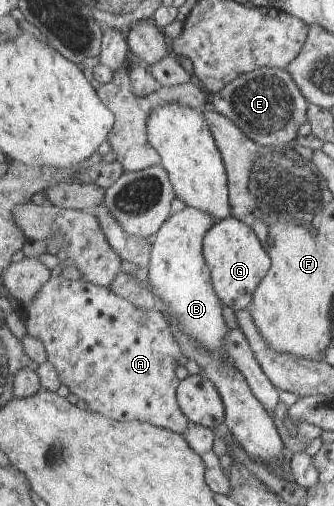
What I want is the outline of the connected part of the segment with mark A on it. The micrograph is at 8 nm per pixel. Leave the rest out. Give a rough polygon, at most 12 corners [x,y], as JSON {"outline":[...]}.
{"outline":[[87,280],[27,305],[90,410],[181,435],[166,315]]}

